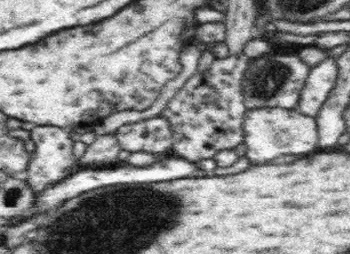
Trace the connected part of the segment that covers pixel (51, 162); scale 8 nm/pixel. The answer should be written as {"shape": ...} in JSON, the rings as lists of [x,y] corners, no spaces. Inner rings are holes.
{"shape":[[[38,126],[32,130],[31,139],[35,143],[35,150],[22,177],[31,190],[34,202],[52,184],[63,183],[81,167],[72,151],[74,142],[70,140],[68,132],[54,126]]]}

